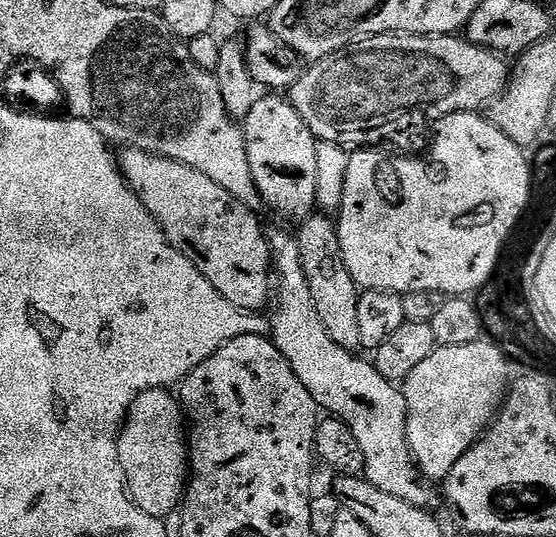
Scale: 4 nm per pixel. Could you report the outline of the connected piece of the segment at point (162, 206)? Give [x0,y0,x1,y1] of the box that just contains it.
[116,147,272,312]

